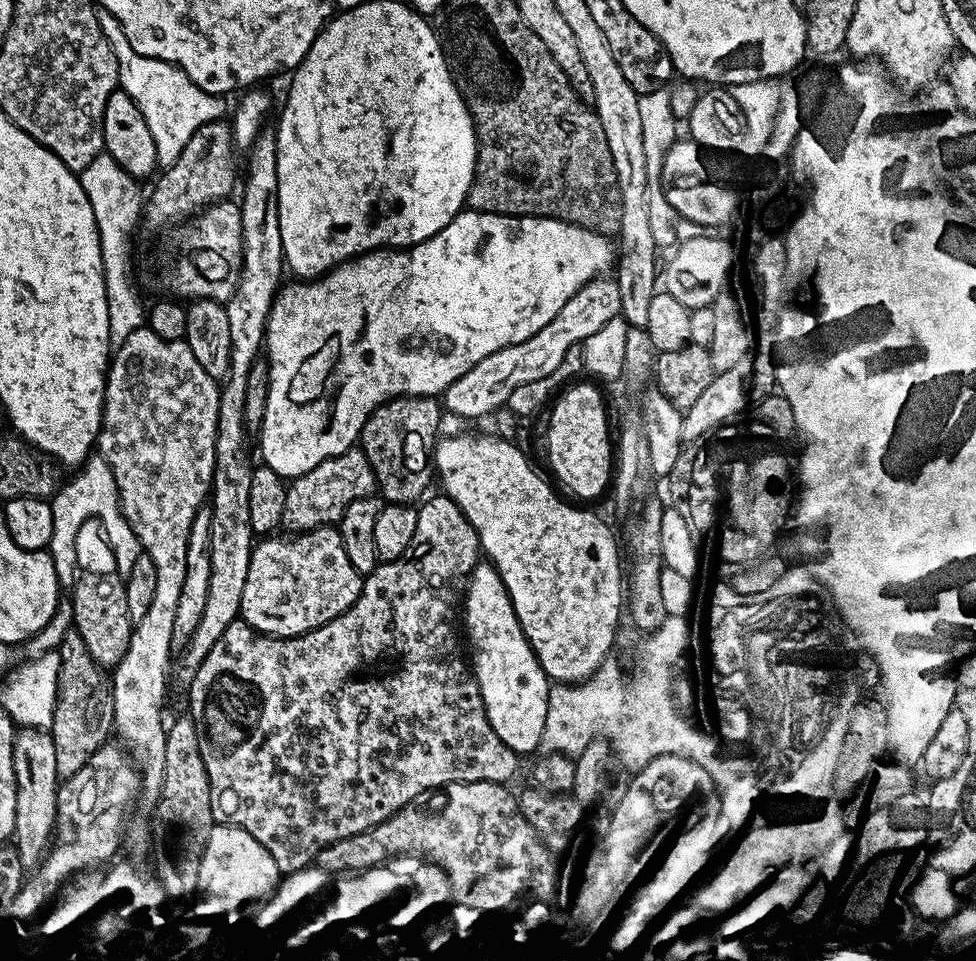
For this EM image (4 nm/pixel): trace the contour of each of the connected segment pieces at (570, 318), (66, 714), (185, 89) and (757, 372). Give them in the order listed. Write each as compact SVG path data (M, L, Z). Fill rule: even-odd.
M597 278L591 280L590 283L581 286L568 299L566 306L562 306L562 310L558 310L558 314L554 314L554 318L550 318L550 322L546 322L546 326L542 326L542 330L538 330L538 334L534 334L526 342L518 342L514 346L506 346L502 350L498 350L494 354L482 358L482 362L478 362L470 370L466 370L466 374L462 374L462 378L458 378L442 393L443 407L447 411L449 408L456 416L484 416L487 412L494 411L495 408L503 409L507 405L510 394L518 386L524 386L526 382L534 382L537 378L546 378L546 374L550 374L560 365L566 350L570 350L570 346L583 344L586 338L590 338L590 334L597 332L601 326L606 326L606 322L610 322L610 318L619 315L620 291L615 279Z
M75 630L68 631L58 647L58 690L52 719L51 733L54 742L54 762L58 774L67 778L78 774L86 762L100 749L101 744L109 739L114 725L114 698L112 697L112 677L86 650L82 634Z
M97 7L96 17L102 26L102 34L106 34L118 58L119 87L126 94L130 94L138 110L142 110L142 118L146 118L150 138L154 138L156 163L161 169L166 169L174 162L178 162L178 154L182 154L182 146L190 142L190 134L194 134L198 126L211 120L219 120L225 115L225 101L221 97L202 90L194 82L190 82L188 75L175 64L167 64L138 54L134 46L130 46L118 18L114 18L114 14L110 14L105 8Z
M758 352L753 356L742 358L742 362L730 366L730 370L715 373L710 386L706 386L706 391L694 401L694 406L683 409L682 434L685 441L698 438L702 434L706 434L706 430L716 428L720 424L735 421L741 414L749 411L753 402L763 400L777 387L777 361L775 359L772 361L764 352Z

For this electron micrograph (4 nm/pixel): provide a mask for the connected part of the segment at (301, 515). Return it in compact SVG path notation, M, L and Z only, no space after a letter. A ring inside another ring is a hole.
M359 446L350 447L334 458L326 458L326 462L318 462L314 470L295 477L288 484L283 527L289 528L287 531L295 534L339 525L342 514L346 506L350 506L350 502L363 496L371 496L376 491L374 470L370 470L366 454Z

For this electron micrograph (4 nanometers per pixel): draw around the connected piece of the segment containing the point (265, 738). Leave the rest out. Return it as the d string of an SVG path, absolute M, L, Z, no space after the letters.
M443 494L431 496L416 508L418 526L414 529L414 538L410 538L410 546L406 546L398 558L377 563L376 569L363 577L359 598L341 616L335 616L320 628L303 632L301 636L266 636L243 622L226 626L226 634L214 642L210 654L206 654L202 666L198 666L194 678L187 685L187 711L191 715L198 736L198 750L206 768L213 821L236 824L246 830L250 838L258 838L281 873L299 872L301 868L309 867L326 846L378 826L398 810L409 807L415 796L431 788L444 790L449 784L469 784L479 780L507 785L508 779L516 772L518 754L510 750L498 734L494 734L484 713L478 682L465 653L464 656L460 653L461 637L460 640L456 637L456 628L452 625L455 620L457 623L468 577L482 556L480 539L474 526L451 498Z

